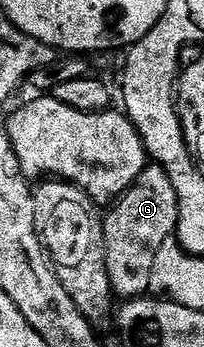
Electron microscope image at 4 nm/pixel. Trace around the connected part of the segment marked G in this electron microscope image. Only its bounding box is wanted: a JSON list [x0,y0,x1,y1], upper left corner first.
[103,165,178,300]

